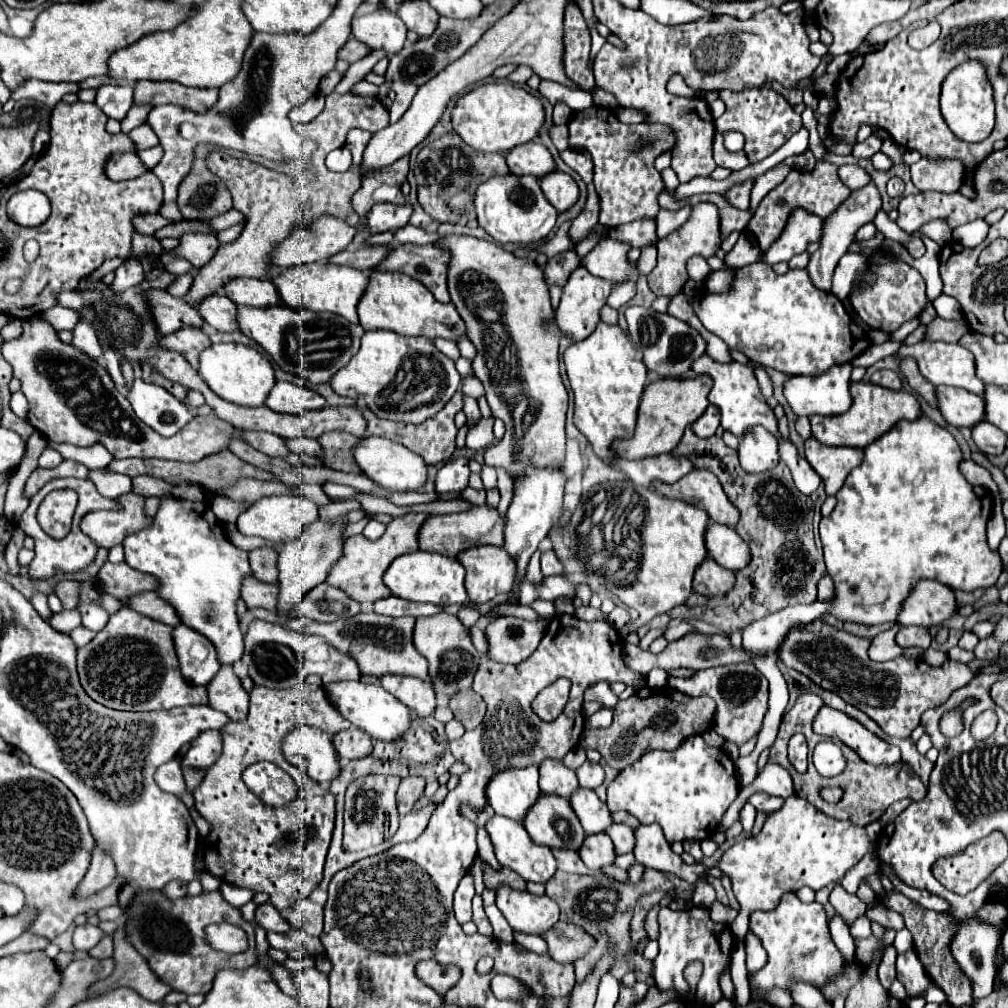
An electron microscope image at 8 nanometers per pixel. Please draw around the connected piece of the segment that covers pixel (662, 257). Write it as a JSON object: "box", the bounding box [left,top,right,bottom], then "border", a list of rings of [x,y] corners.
{"box":[647,202,721,296],"border":[[[699,202],[693,206],[693,216],[691,216],[691,232],[673,232],[669,236],[665,236],[665,240],[657,242],[657,266],[653,268],[653,272],[647,276],[649,280],[649,288],[653,290],[653,294],[657,296],[675,296],[677,292],[681,292],[683,284],[687,282],[687,270],[685,270],[685,262],[687,258],[699,254],[703,258],[711,258],[717,254],[717,250],[721,248],[721,224],[719,224],[719,210],[715,204],[711,202]]]}

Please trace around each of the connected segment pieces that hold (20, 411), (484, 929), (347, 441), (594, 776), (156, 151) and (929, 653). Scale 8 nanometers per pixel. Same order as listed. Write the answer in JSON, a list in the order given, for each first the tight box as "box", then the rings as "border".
[{"box":[11,392,27,416],"border":[[[15,392],[11,396],[11,410],[17,414],[17,416],[27,416],[27,398],[23,396],[23,392]]]},{"box":[473,894,493,936],"border":[[[475,894],[475,898],[473,898],[473,922],[477,924],[479,934],[483,934],[483,936],[493,936],[493,928],[491,928],[489,918],[485,916],[483,902],[481,902],[481,896],[479,896],[479,894]]]},{"box":[318,432,361,474],"border":[[[328,432],[318,438],[321,446],[325,448],[325,464],[333,470],[345,470],[361,474],[357,462],[353,460],[353,448],[357,444],[357,437],[346,432]]]},{"box":[575,760,605,788],"border":[[[585,760],[575,772],[577,772],[581,788],[597,788],[605,780],[603,768],[599,764],[595,764],[595,762],[589,762],[589,760]]]},{"box":[139,144,161,168],"border":[[[157,144],[153,148],[147,148],[147,150],[141,150],[139,158],[145,162],[147,168],[153,168],[161,160],[161,144]]]},{"box":[923,648,948,666],"border":[[[933,648],[925,650],[925,654],[923,654],[923,660],[925,660],[929,666],[941,666],[947,658],[948,656],[945,652],[934,650]]]}]

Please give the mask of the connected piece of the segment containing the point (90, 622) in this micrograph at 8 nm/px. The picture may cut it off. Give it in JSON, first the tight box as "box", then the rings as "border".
{"box":[79,590,109,632],"border":[[[85,590],[79,596],[79,610],[81,610],[81,616],[83,616],[83,626],[93,630],[93,632],[103,630],[107,620],[109,620],[109,614],[101,606],[95,604],[99,594],[101,594],[99,590]]]}

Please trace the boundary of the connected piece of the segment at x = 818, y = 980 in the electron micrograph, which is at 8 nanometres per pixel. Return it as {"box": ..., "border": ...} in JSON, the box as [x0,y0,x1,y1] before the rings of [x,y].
{"box":[747,894,866,992],"border":[[[785,894],[779,906],[771,912],[753,912],[751,930],[761,938],[769,954],[769,962],[765,964],[765,968],[747,976],[751,990],[769,992],[773,988],[781,988],[785,992],[791,992],[791,984],[797,980],[807,982],[815,988],[823,988],[825,984],[839,978],[839,974],[843,974],[843,968],[847,966],[855,966],[857,970],[859,966],[866,968],[866,963],[859,962],[855,956],[853,962],[847,962],[843,958],[831,938],[825,908],[819,902],[803,904],[795,894]]]}

